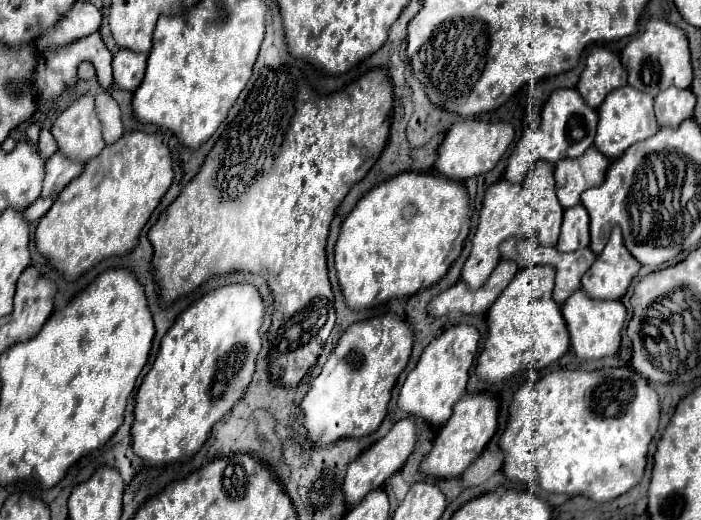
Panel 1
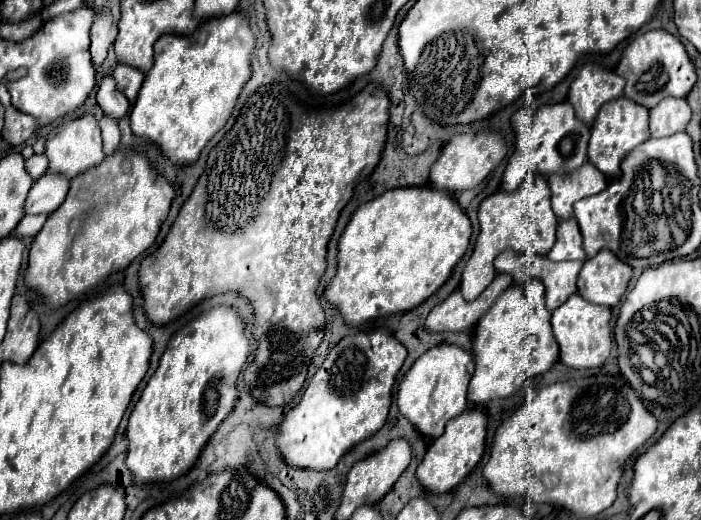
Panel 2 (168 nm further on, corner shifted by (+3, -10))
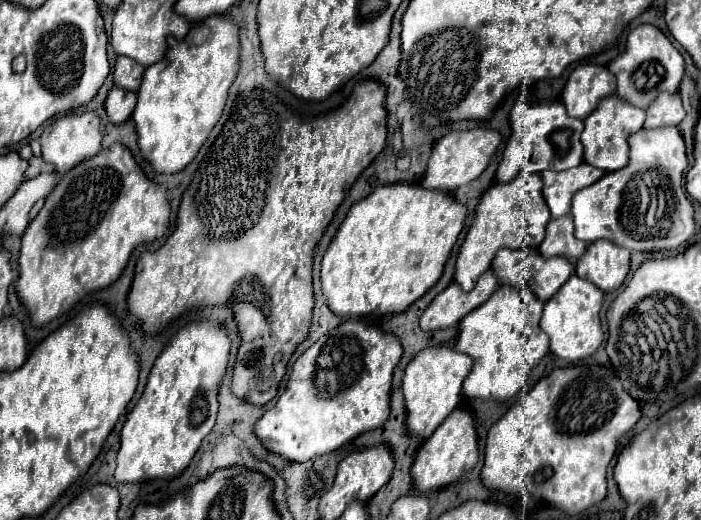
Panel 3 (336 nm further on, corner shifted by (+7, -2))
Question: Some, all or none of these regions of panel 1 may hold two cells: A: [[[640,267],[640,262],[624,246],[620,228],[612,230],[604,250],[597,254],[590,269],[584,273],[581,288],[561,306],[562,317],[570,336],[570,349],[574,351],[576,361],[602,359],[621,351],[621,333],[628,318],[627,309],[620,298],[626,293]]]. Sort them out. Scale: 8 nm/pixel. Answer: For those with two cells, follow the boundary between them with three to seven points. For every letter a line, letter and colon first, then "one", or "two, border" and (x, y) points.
A: two, border (581, 287), (593, 298), (617, 298), (619, 300)

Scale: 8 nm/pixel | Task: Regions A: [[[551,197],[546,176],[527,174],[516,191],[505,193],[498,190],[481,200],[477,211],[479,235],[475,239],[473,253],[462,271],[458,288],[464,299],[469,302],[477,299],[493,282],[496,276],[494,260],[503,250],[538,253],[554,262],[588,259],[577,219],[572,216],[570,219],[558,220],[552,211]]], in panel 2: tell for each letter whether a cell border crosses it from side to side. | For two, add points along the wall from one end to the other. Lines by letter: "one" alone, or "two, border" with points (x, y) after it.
A: two, border (558, 220), (555, 230), (555, 241), (546, 255)

